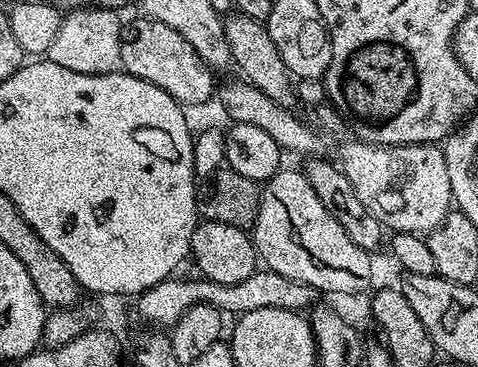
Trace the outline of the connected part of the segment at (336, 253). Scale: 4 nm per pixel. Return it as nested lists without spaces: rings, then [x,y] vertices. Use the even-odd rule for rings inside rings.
[[[280,168],[262,186],[253,240],[258,260],[266,268],[277,275],[289,275],[294,281],[309,283],[324,294],[359,293],[372,288],[372,254],[357,247],[357,243],[345,235],[345,227],[325,211],[321,199],[313,195],[307,176],[298,168]]]

